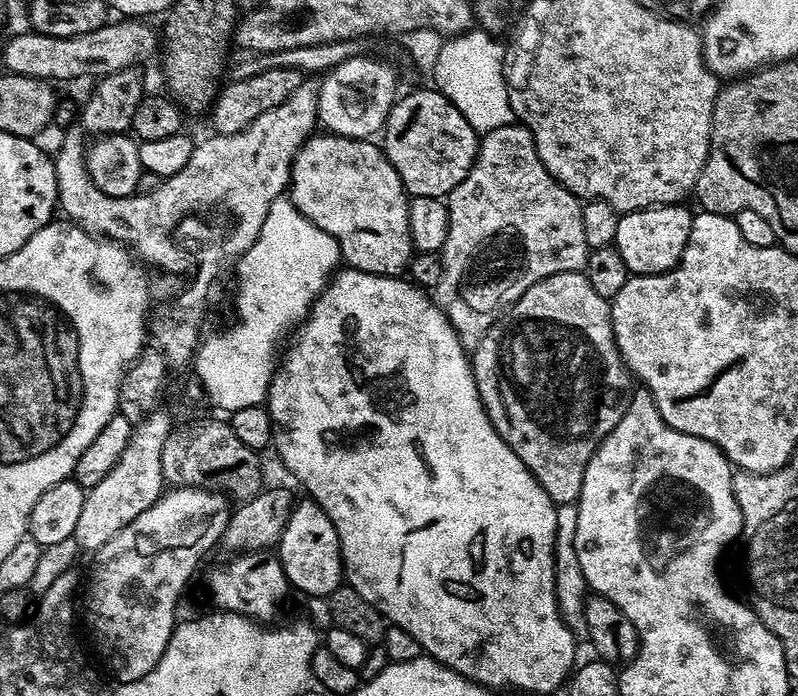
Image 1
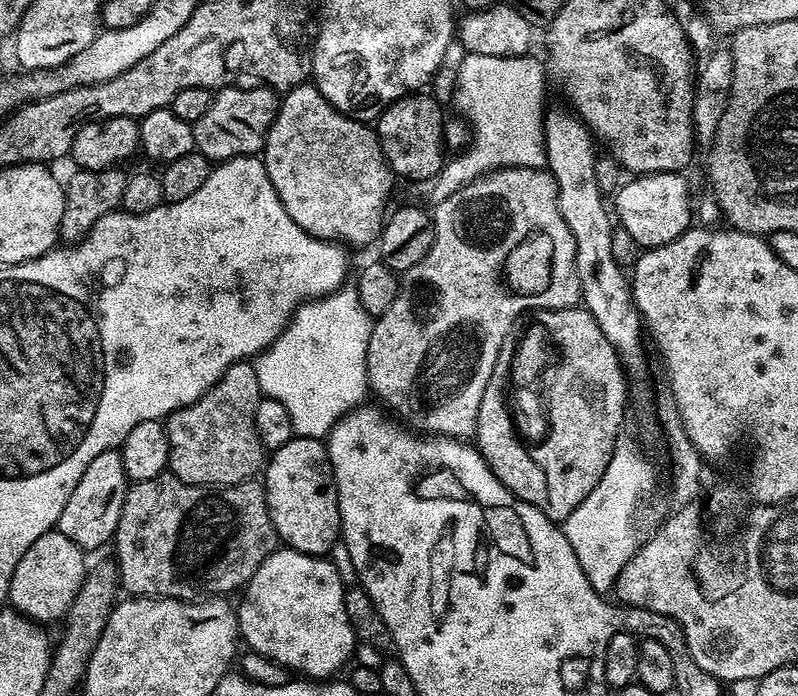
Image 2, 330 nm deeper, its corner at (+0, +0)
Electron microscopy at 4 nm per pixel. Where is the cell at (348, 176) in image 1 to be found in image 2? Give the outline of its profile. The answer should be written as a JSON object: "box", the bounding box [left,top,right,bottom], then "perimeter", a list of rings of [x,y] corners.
{"box":[262,82,394,245],"perimeter":[[[305,82],[283,93],[268,136],[264,140],[262,159],[270,182],[290,218],[309,236],[331,240],[341,245],[368,244],[377,239],[384,227],[388,195],[392,192],[394,173],[380,149],[380,137],[367,123],[344,115],[311,83]]]}

